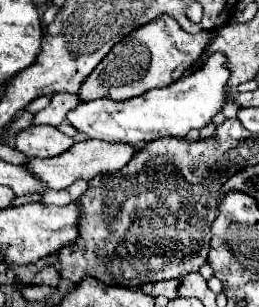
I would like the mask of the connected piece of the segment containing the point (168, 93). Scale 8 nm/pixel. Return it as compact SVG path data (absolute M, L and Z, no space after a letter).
M215 51L209 55L203 67L179 77L167 87L157 87L127 101L95 99L89 103L81 103L73 111L69 111L67 121L87 137L113 143L129 143L135 147L143 147L145 143L161 137L181 139L191 129L201 131L203 127L211 125L211 119L225 107L231 97L231 89L227 85L229 79L231 69L227 67L225 53Z

